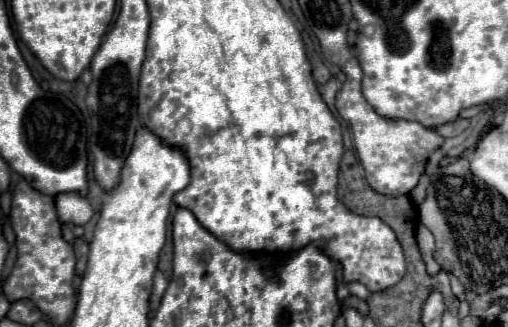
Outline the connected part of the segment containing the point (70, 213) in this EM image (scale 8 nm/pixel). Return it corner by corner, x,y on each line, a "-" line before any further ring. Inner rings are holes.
78,193
56,195
56,209
62,223
74,223
74,225
86,225
94,215
90,203

